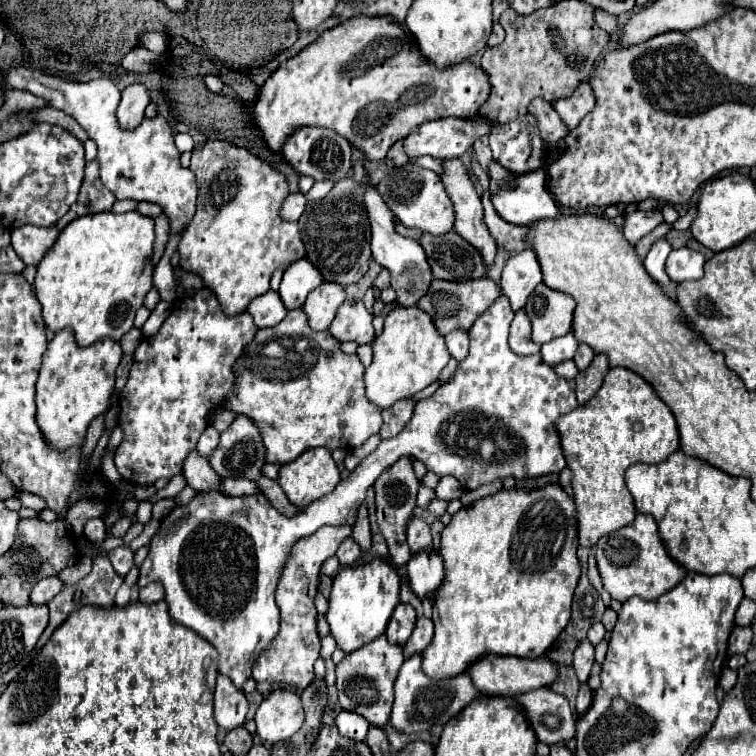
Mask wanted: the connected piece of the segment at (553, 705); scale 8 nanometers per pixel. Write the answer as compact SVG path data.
M537 688L529 694L515 696L525 708L527 720L543 744L563 744L575 738L577 718L571 712L569 700L549 688Z

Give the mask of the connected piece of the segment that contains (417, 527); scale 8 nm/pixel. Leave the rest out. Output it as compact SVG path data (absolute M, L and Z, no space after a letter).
M411 518L407 528L407 544L411 554L431 552L431 530L423 518Z

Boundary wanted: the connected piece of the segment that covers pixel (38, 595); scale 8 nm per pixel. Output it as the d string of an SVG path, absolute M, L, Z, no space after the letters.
M53 576L53 578L45 578L45 580L41 580L35 588L33 588L33 592L31 592L31 602L35 602L35 604L47 604L53 596L57 596L61 590L63 590L63 582L57 578L57 576Z

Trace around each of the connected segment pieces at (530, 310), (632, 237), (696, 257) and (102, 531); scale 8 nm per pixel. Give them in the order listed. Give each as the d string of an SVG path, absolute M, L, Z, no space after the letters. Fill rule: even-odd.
M541 282L527 298L525 312L533 324L533 340L545 344L571 332L575 300Z
M635 210L629 216L625 216L623 224L623 236L629 244L637 244L645 234L649 234L653 228L663 224L663 214L659 210Z
M679 248L669 254L665 270L679 284L685 280L703 278L703 264L705 264L705 256L699 250Z
M93 518L85 524L85 536L95 542L95 544L103 544L105 538L107 538L107 528L105 528L105 522L103 518Z

